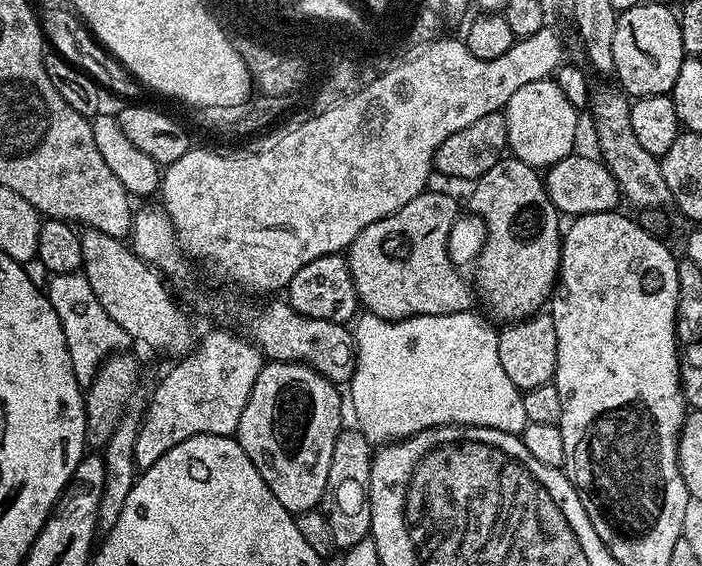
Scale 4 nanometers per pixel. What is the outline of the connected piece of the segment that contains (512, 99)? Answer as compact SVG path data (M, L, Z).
M544 79L527 80L514 86L498 109L507 155L533 170L559 164L565 156L573 155L572 147L576 144L577 113L566 106L566 98L558 94L555 83Z

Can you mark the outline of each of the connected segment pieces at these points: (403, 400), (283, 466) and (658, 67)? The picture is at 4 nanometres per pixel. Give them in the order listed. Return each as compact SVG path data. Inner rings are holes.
M463 311L447 312L446 314L430 314L429 316L416 317L413 320L404 323L384 324L382 321L373 318L365 319L365 324L361 328L355 329L358 338L360 353L357 360L357 378L356 383L350 389L352 395L352 412L355 423L359 424L362 434L366 434L366 442L374 454L380 453L380 450L395 453L397 450L403 450L417 440L420 436L425 436L429 430L438 428L493 428L502 430L502 434L524 437L528 432L529 419L528 411L524 405L525 397L520 395L514 386L510 386L510 378L506 378L506 373L502 370L502 362L498 358L498 347L492 344L484 332L478 330L476 324Z
M265 363L242 414L238 414L238 426L234 433L237 442L246 450L246 458L254 462L258 474L270 486L274 498L286 506L291 516L303 518L323 505L324 491L330 470L330 450L334 450L334 434L342 422L337 389L331 388L322 378L298 364Z
M655 6L626 8L617 15L614 22L606 60L611 74L618 78L618 86L626 90L633 102L655 96L667 97L674 82L674 70L678 67L682 41L673 17L671 20L668 14L665 9Z

